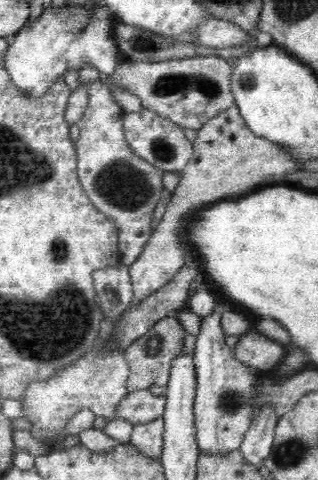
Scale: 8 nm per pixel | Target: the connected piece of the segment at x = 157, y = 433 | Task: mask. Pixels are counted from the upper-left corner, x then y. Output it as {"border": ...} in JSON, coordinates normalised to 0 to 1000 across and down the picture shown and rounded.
{"border":[[[509,869],[418,888],[409,927],[450,954],[509,956],[516,931],[516,877]]]}

